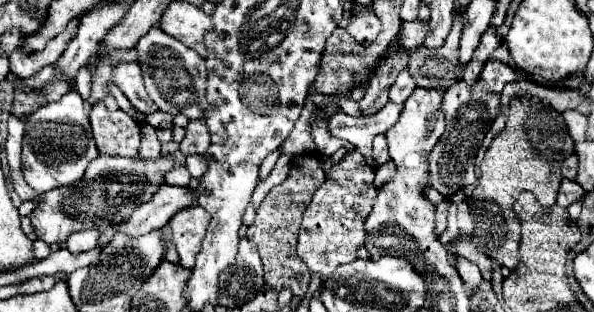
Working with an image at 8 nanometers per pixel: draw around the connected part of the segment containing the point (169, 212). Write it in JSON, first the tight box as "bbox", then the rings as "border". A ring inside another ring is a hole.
{"bbox":[99,178,201,246],"border":[[[191,178],[191,184],[185,188],[177,186],[161,186],[157,194],[153,196],[151,202],[141,204],[123,224],[113,224],[109,226],[107,232],[101,234],[99,246],[105,246],[115,232],[127,232],[127,234],[147,234],[149,230],[163,228],[167,222],[179,212],[189,206],[197,204],[197,186],[201,184],[199,178]]]}

